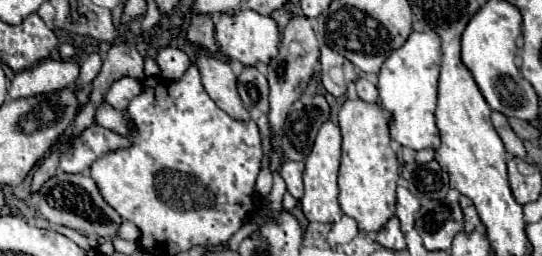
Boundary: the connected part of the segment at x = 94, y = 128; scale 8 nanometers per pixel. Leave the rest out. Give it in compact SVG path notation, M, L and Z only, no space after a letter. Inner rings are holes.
M90 125L78 139L72 141L70 151L64 151L60 155L58 169L64 173L86 173L92 161L120 147L128 147L126 137L100 125Z

